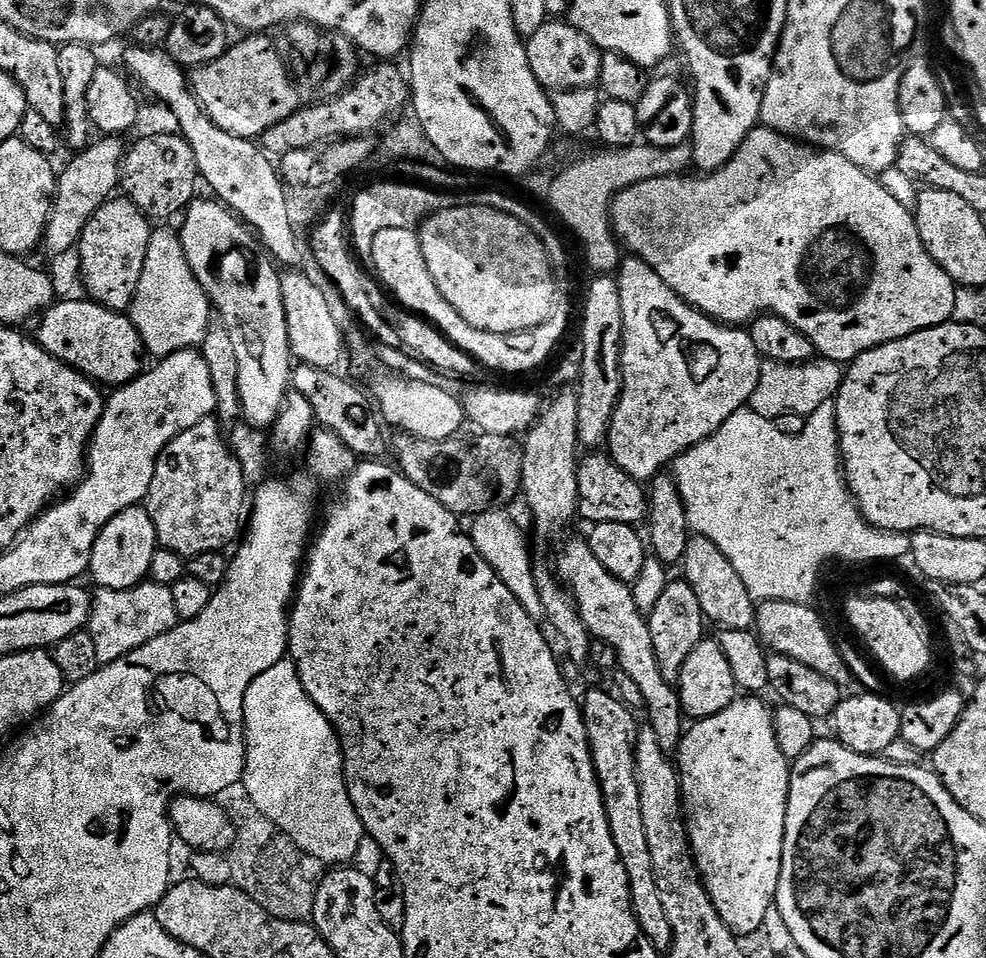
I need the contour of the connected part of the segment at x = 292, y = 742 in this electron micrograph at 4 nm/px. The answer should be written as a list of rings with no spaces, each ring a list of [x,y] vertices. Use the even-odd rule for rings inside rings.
[[[292,659],[278,661],[270,670],[258,674],[246,690],[244,699],[244,778],[254,806],[306,854],[318,858],[325,866],[344,866],[356,856],[360,843],[366,840],[364,823],[350,802],[344,780],[344,750],[336,729],[322,710],[306,694]]]

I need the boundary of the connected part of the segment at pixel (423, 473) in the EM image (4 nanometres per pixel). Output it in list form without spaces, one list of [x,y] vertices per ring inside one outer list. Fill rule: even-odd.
[[[485,432],[472,434],[476,436],[464,435],[457,434],[445,440],[427,440],[400,434],[397,435],[398,438],[393,444],[391,441],[390,448],[391,451],[392,448],[396,451],[397,461],[395,460],[395,463],[398,465],[399,471],[403,472],[410,482],[414,482],[414,486],[418,486],[418,490],[426,490],[426,494],[430,494],[430,498],[442,502],[442,506],[446,506],[446,510],[450,510],[457,518],[465,518],[464,516],[475,518],[478,514],[487,512],[493,503],[492,484],[504,484],[500,488],[500,492],[504,496],[512,496],[515,492],[517,495],[521,491],[520,479],[524,469],[524,453],[518,447],[515,439],[506,436],[495,436]]]

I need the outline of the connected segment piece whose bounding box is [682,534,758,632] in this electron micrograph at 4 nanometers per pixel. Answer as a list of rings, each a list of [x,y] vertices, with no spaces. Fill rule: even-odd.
[[[692,535],[686,546],[683,568],[683,579],[687,580],[690,586],[694,586],[694,594],[702,606],[702,614],[709,625],[717,624],[717,629],[726,632],[749,630],[755,625],[757,601],[753,600],[746,590],[742,578],[738,578],[738,570],[734,570],[730,558],[726,558],[726,554],[722,554],[722,550],[710,538]]]

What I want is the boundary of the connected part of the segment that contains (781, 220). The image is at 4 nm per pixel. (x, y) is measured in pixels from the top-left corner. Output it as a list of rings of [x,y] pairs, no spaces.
[[[757,126],[742,142],[742,146],[716,172],[707,174],[681,174],[643,180],[633,188],[618,193],[612,201],[612,227],[619,243],[628,248],[633,257],[645,260],[647,264],[690,306],[707,314],[711,320],[719,324],[748,326],[758,316],[771,314],[790,322],[804,337],[816,347],[823,359],[837,362],[851,362],[858,359],[866,350],[882,346],[886,342],[894,342],[898,338],[906,338],[915,332],[927,328],[937,328],[940,324],[949,323],[953,319],[954,298],[958,287],[952,279],[930,258],[922,238],[918,234],[915,215],[902,202],[897,202],[892,195],[880,185],[873,173],[854,166],[842,154],[817,150],[803,142],[797,142],[787,136],[772,131],[771,128]]]

